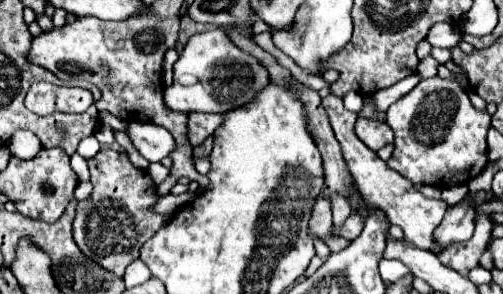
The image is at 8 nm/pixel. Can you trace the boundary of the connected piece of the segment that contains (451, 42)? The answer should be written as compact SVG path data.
M435 24L427 34L427 42L431 46L451 48L451 46L457 46L459 40L461 40L461 30L457 30L451 24Z

